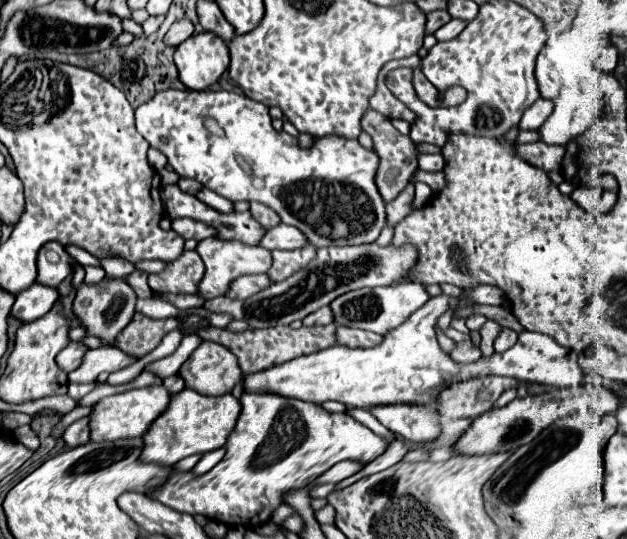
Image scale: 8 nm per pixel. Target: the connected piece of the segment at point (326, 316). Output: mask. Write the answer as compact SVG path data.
M324 306L316 312L312 312L308 318L302 320L304 326L316 326L316 324L332 324L334 322L334 316L332 316L332 310L330 306Z

